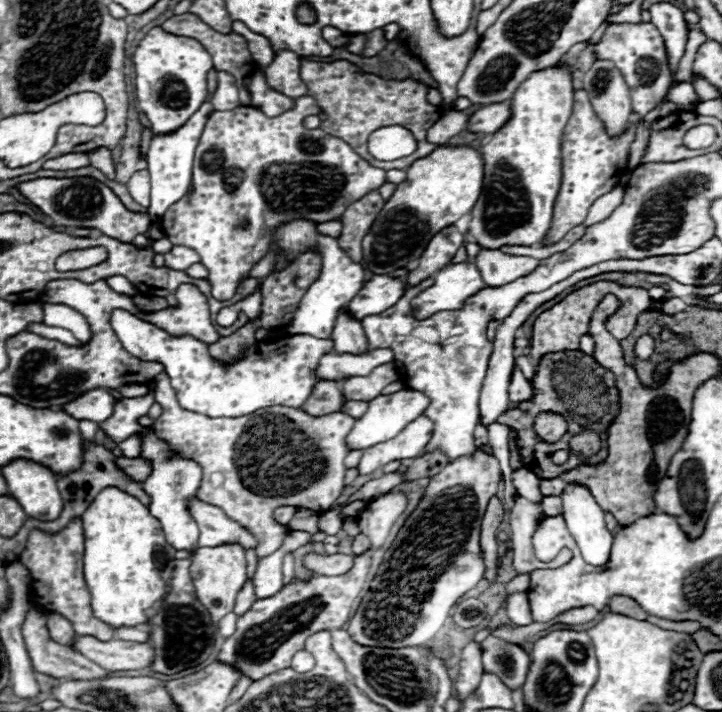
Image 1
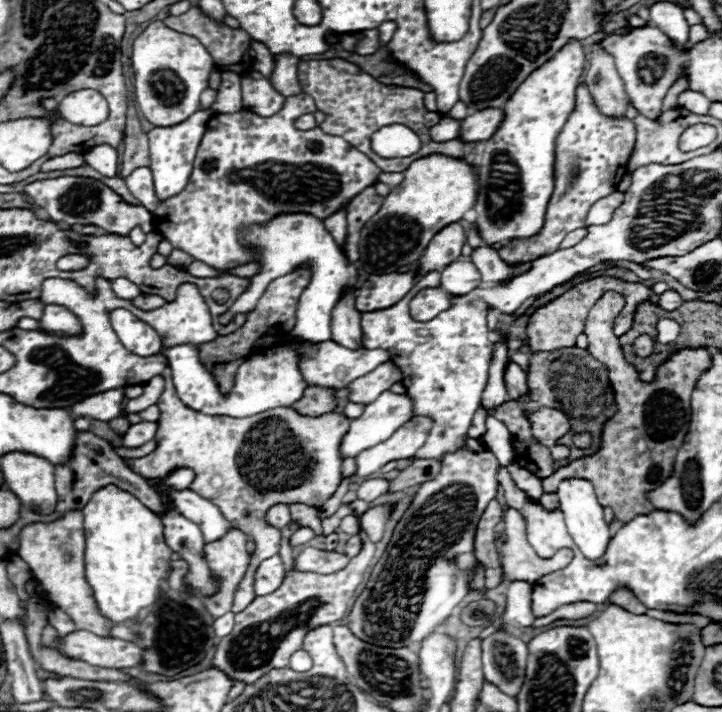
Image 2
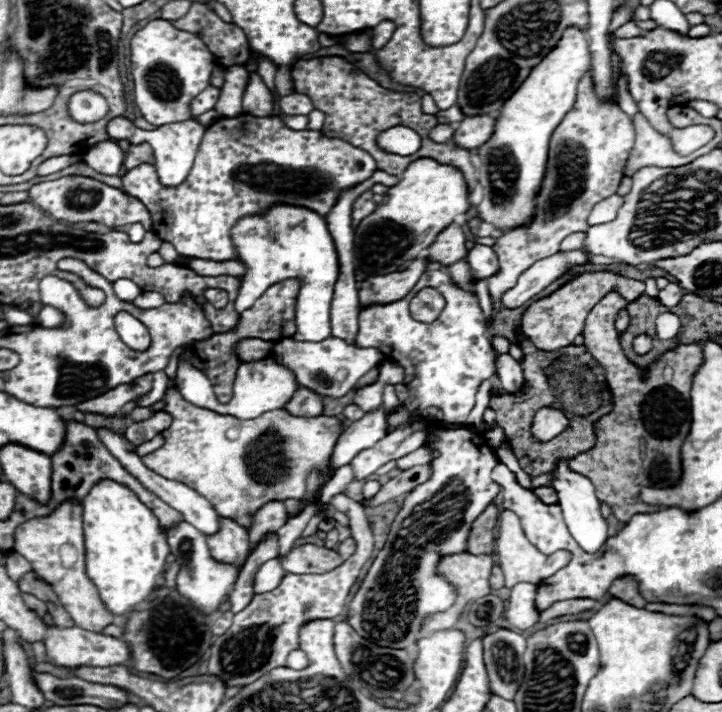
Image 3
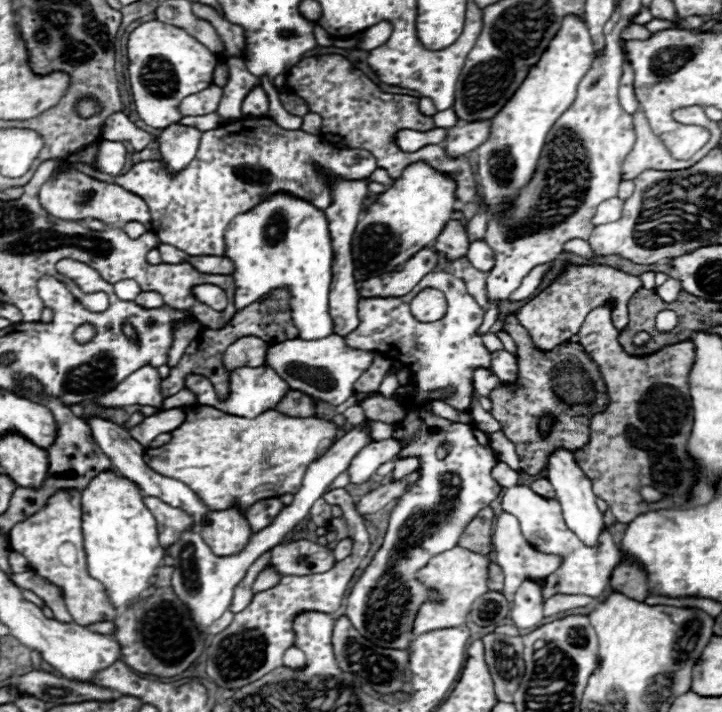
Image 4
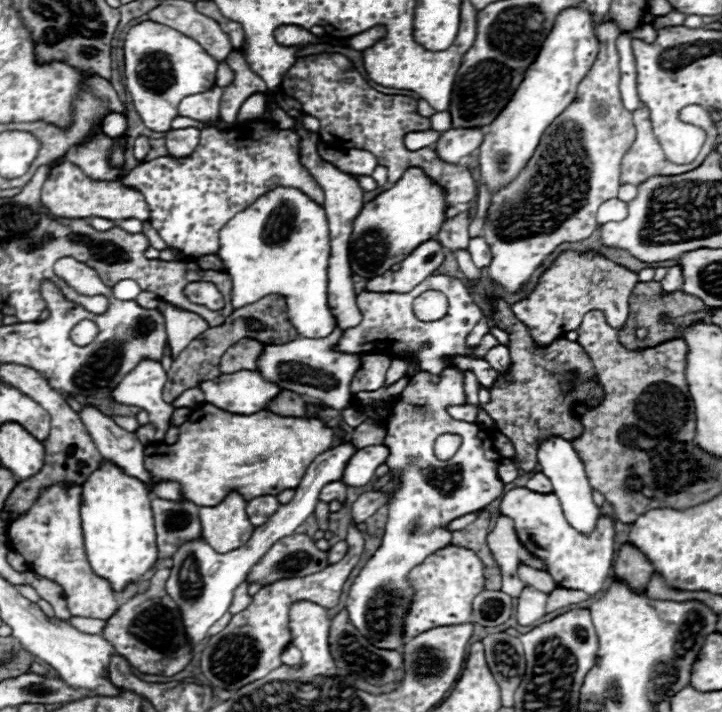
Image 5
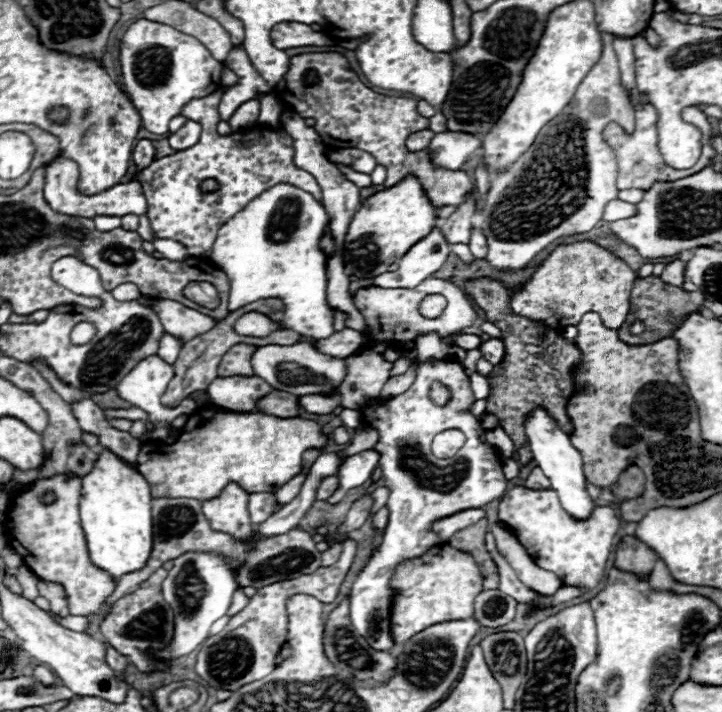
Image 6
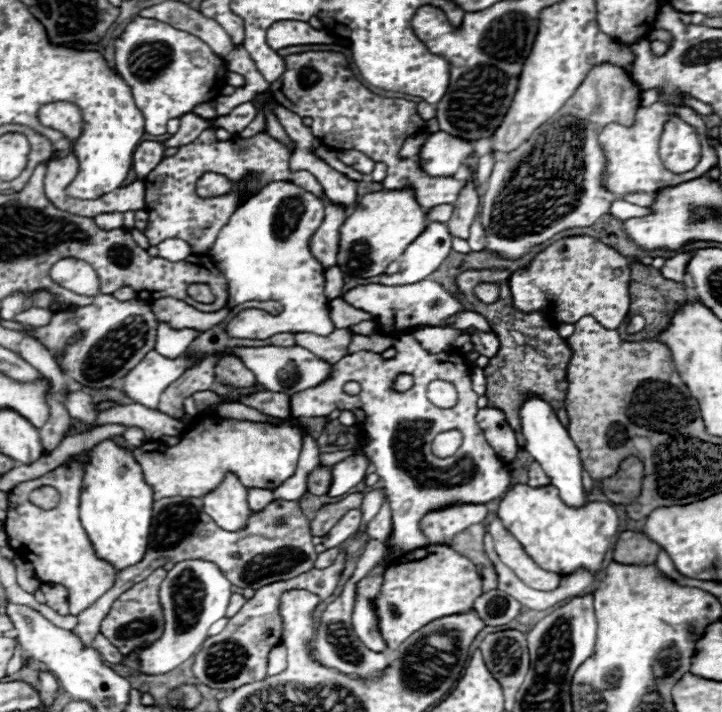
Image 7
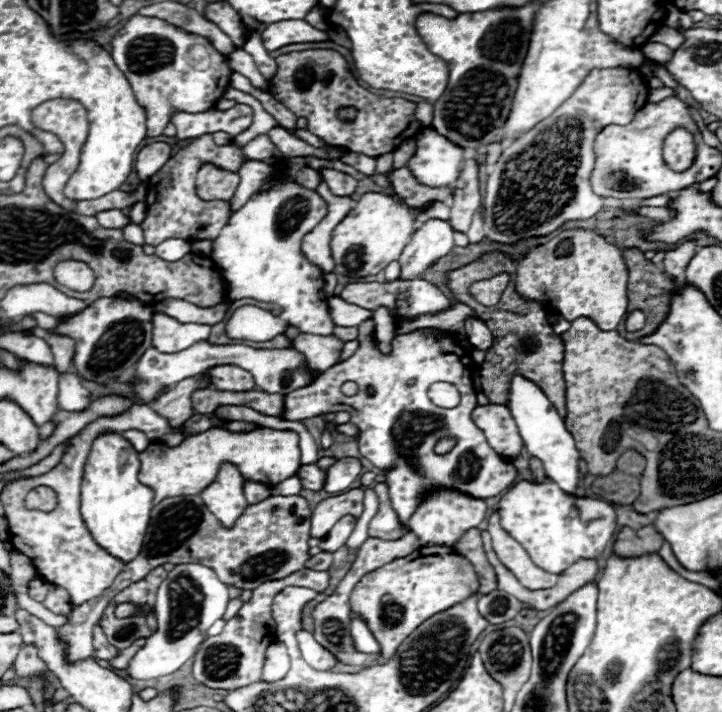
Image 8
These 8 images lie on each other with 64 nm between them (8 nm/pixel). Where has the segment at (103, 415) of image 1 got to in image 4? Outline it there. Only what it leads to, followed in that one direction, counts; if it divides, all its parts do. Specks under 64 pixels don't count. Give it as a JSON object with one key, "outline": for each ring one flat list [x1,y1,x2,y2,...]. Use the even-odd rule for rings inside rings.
{"outline":[[144,366,130,374,124,382,120,382,112,392,98,398,98,406,102,408,124,408,132,404,140,406,158,406,162,402,160,394,160,378,158,370,152,366]]}

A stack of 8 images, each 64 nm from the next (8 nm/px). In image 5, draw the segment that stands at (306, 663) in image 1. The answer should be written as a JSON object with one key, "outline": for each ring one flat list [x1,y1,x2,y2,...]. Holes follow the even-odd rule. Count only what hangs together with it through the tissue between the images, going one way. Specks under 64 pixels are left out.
{"outline":[[289,645,282,652,281,661,283,664,286,665,290,666,297,665,301,661,301,653,296,647]]}

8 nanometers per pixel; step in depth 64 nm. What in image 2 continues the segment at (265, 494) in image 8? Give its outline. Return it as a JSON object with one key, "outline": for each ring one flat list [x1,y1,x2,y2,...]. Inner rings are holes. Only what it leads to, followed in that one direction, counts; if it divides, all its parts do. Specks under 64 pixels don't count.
{"outline":[[276,504,272,510,268,510,268,522,276,528,284,528,290,520,290,508,286,504]]}

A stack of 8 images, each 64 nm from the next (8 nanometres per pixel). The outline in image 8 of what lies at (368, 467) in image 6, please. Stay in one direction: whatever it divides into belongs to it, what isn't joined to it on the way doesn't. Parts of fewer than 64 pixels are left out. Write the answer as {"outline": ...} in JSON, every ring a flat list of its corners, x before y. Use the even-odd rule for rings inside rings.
{"outline":[[342,458,328,468,324,490,330,494,342,494,350,490,352,482,362,476,362,464,358,458]]}

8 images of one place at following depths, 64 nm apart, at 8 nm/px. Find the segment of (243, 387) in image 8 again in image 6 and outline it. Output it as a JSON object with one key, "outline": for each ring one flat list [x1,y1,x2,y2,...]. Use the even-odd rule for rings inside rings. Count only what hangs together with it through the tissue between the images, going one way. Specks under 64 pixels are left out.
{"outline":[[236,344,228,350,218,366,218,376,234,376,234,374,254,374,250,358,256,352,256,346,250,344]]}

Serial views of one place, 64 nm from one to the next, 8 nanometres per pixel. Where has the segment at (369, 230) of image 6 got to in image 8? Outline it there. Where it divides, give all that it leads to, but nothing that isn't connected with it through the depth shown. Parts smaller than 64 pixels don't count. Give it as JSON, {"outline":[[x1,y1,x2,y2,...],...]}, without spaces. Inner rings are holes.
{"outline":[[380,192,364,194,356,208,334,228,332,234,332,258,336,272,350,278,366,278,382,272,390,262,398,260,404,246,416,232,416,214,418,210,408,206,404,198,386,196]]}

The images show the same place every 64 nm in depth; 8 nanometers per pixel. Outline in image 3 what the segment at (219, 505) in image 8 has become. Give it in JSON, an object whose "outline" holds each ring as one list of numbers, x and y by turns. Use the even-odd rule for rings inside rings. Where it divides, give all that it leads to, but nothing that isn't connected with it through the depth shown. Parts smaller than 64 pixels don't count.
{"outline":[[220,518,220,532,206,536,212,558,220,564,236,566,242,570,248,558,248,532,228,518]]}

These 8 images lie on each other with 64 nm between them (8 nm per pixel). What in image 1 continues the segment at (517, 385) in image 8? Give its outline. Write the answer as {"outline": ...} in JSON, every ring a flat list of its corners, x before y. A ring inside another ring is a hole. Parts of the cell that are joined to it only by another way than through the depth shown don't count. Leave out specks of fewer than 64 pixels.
{"outline":[[568,486,560,498,562,498,562,506,564,506,566,526,572,534,572,538,576,540,576,544,582,552,582,558,592,566,604,568,608,564,610,550,612,550,612,540,614,540,614,536,610,534,610,530,604,524,604,510,596,504,592,494,584,486]]}

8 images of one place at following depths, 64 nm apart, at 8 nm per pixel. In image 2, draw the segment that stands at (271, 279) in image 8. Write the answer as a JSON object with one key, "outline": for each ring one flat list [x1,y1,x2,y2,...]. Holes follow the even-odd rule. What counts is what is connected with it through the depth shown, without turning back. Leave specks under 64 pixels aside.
{"outline":[[282,214,274,220,270,220,266,226,256,226,256,228,244,232,242,236,246,242,260,246,256,260,262,264,262,270,260,270,260,274,256,274,252,278,250,288,234,302,234,306,230,308,230,314,252,312,256,308,256,302,264,294,264,288,268,286,270,278,280,276,284,272,292,272,296,266,310,260,312,278,298,300,296,323,289,335,292,340,298,341,326,342,326,340,330,340,332,310,338,304,338,300,348,292,348,288,356,288,358,270,346,258,346,254,340,250,336,240,326,232,326,228,322,226,322,220,316,220,310,214]]}

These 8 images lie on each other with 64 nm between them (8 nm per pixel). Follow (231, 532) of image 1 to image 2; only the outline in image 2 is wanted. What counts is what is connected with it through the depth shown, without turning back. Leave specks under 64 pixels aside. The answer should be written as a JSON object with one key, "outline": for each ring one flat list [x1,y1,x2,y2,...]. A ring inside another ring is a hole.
{"outline":[[192,490,176,492,174,500,176,500,178,510,200,528,200,532,204,534,206,544,214,542,214,540,220,540,230,528,234,528,234,524,224,520,218,506,204,500,202,496,198,496]]}

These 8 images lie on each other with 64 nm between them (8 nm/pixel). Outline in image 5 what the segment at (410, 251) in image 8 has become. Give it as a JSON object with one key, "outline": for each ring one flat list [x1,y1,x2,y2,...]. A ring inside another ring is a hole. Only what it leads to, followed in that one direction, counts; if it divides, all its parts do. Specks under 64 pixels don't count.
{"outline":[[428,240,418,246,396,272,382,274,380,278,370,278,366,284,368,292,398,292,404,294,428,278,444,260,446,250,436,242]]}

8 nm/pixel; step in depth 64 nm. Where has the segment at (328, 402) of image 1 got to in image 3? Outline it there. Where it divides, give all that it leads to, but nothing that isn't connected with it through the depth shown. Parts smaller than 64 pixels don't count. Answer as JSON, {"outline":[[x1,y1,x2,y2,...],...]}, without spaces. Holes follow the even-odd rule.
{"outline":[[300,388,294,398,288,402,288,406,284,406,290,414,294,416,320,416,324,412,324,402,320,398,320,394,312,394,312,390,304,390]]}

